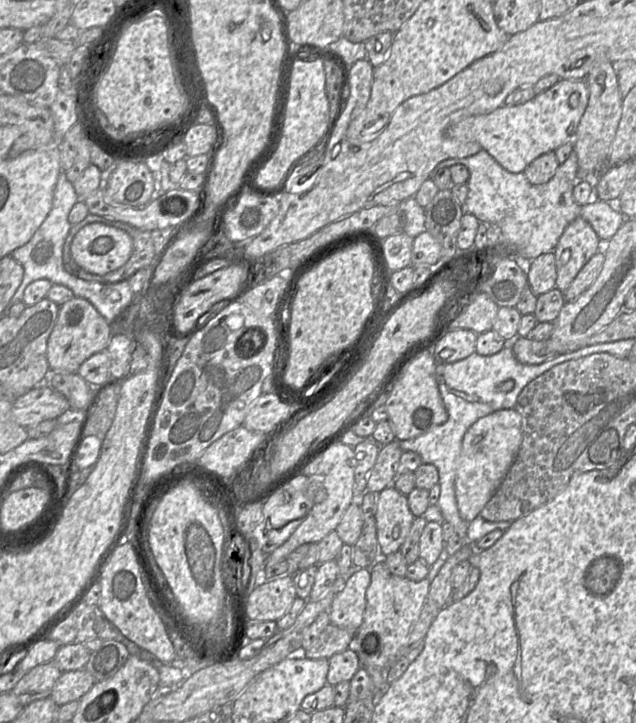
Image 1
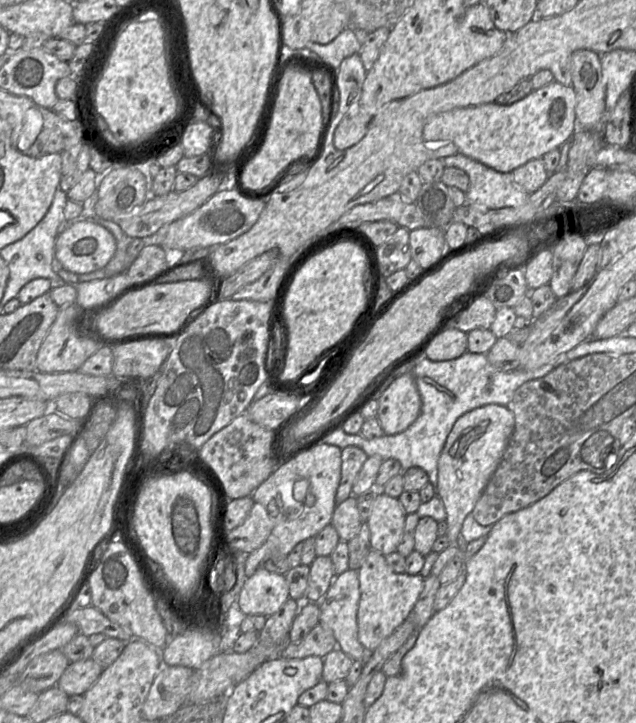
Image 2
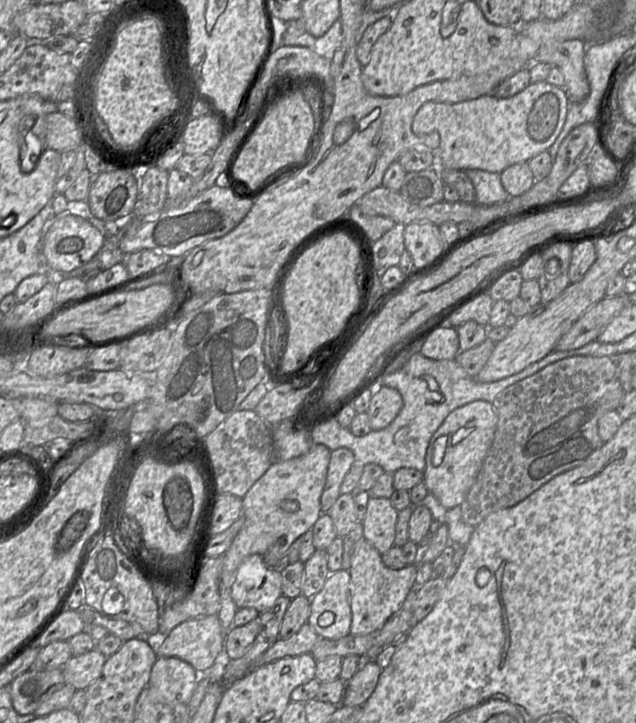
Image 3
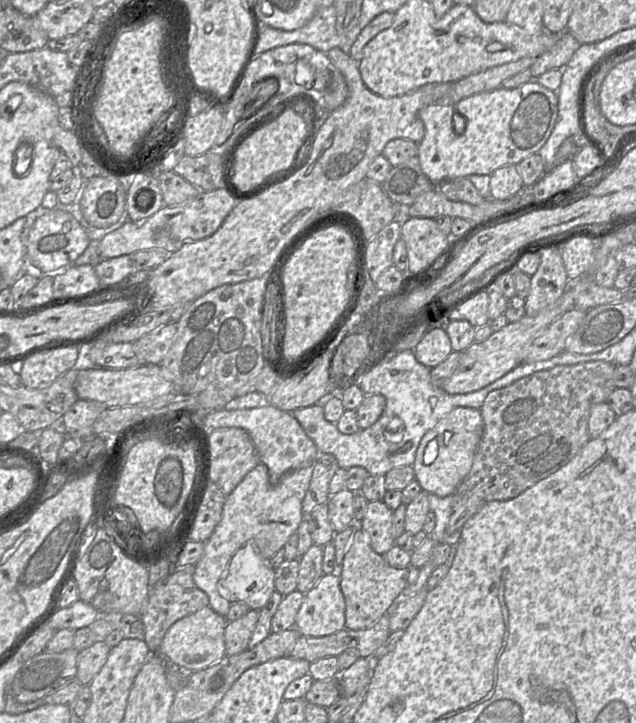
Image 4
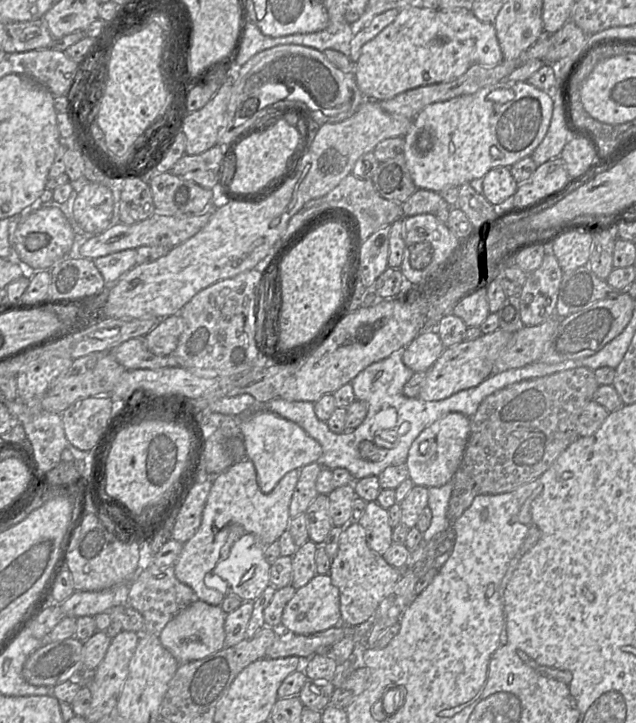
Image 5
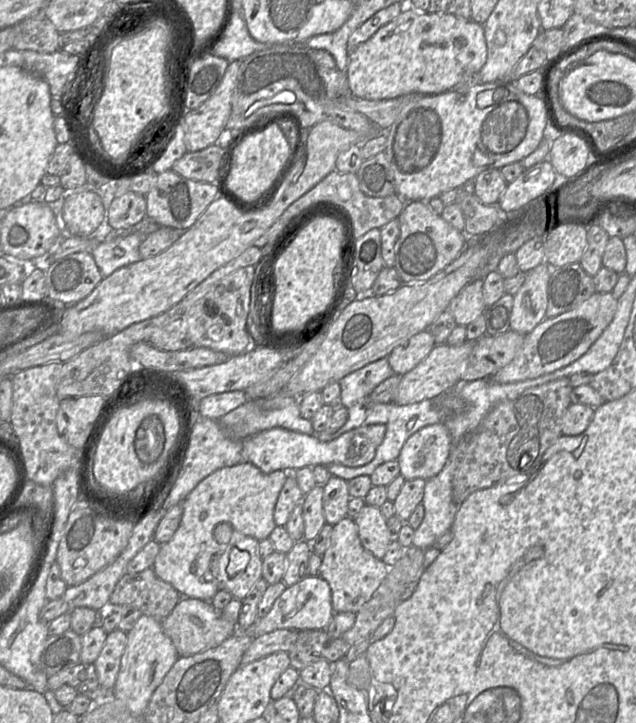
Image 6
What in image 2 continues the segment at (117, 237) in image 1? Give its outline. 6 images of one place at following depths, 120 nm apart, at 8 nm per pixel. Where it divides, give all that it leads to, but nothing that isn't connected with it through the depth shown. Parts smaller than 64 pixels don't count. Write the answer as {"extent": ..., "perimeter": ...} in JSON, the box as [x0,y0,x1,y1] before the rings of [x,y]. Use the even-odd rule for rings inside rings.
{"extent":[55,221,116,274],"perimeter":[[[67,221],[55,242],[55,257],[67,270],[86,274],[106,266],[116,252],[116,239],[92,221]]]}

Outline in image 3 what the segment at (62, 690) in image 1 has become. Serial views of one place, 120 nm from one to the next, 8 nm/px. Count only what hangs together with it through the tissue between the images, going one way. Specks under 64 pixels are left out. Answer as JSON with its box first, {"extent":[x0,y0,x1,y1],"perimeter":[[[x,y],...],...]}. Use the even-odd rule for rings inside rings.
{"extent":[62,649,106,691],"perimeter":[[[96,649],[79,656],[71,656],[62,667],[65,685],[76,691],[86,690],[100,676],[106,659]]]}

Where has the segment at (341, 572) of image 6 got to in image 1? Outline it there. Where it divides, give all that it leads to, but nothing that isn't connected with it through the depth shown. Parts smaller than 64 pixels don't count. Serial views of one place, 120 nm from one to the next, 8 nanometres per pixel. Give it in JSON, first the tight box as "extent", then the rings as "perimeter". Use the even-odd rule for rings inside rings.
{"extent":[352,557,429,670],"perimeter":[[[380,557],[371,567],[371,582],[366,591],[366,608],[363,622],[355,632],[352,648],[362,667],[388,670],[397,661],[397,653],[418,621],[429,594],[427,578],[413,581],[406,576],[392,574]]]}

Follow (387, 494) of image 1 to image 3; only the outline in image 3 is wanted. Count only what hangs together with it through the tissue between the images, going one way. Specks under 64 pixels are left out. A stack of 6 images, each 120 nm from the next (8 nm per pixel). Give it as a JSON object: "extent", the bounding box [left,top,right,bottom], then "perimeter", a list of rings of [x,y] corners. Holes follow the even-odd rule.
{"extent":[363,497,398,555],"perimeter":[[[370,497],[363,520],[363,537],[381,555],[394,546],[398,512],[389,498]]]}

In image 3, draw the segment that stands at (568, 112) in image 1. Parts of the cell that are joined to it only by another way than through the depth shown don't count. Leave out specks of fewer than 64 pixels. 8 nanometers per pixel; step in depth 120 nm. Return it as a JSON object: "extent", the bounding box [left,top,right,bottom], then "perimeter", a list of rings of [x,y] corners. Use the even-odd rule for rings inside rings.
{"extent":[412,81,569,174],"perimeter":[[[546,81],[530,83],[509,98],[487,94],[458,103],[426,102],[413,118],[412,131],[416,135],[439,133],[440,170],[480,169],[500,174],[507,167],[528,162],[548,150],[563,128],[569,102],[564,88]]]}

